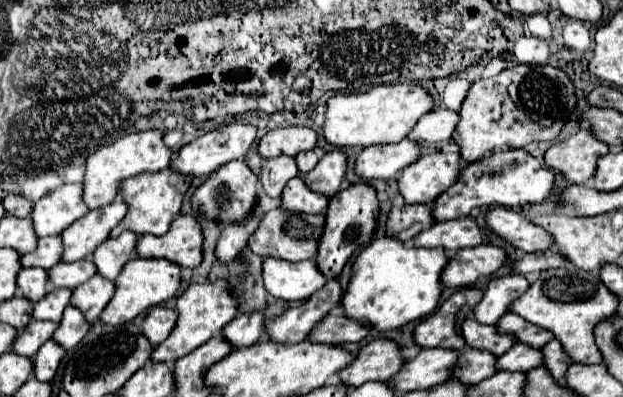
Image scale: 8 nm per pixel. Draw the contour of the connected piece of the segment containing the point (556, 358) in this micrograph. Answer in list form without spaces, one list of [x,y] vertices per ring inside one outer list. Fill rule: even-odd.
[[[556,339],[546,343],[542,347],[542,351],[544,351],[544,365],[550,369],[552,377],[556,381],[560,381],[560,377],[564,377],[564,369],[568,369],[568,365],[572,365],[572,361],[568,361],[568,357],[564,357],[564,349],[560,349],[560,341],[556,341]]]

